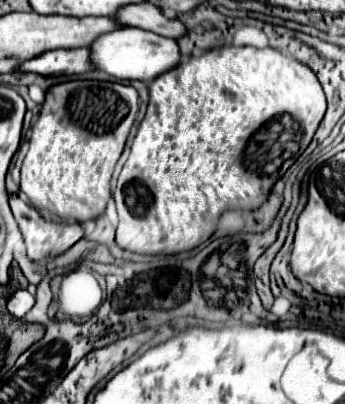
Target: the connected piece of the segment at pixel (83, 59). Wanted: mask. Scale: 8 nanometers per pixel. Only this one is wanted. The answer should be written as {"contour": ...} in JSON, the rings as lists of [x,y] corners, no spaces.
{"contour":[[[54,49],[38,57],[26,59],[16,67],[16,73],[38,73],[44,77],[80,75],[90,69],[90,51],[82,49]]]}

